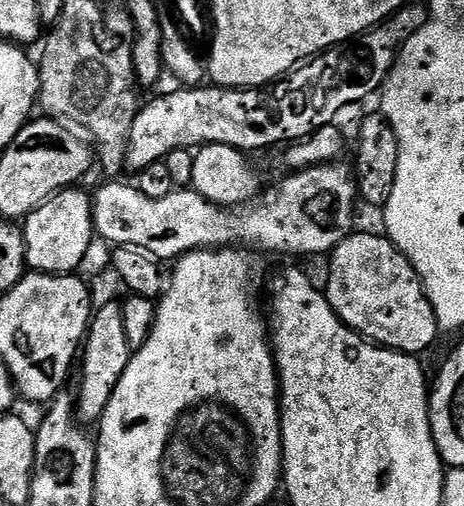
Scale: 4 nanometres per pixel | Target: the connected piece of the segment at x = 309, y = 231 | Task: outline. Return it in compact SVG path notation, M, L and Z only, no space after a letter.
M339 159L336 161L327 161L324 165L314 165L310 169L299 169L286 175L286 178L279 183L278 189L263 188L258 196L240 205L231 205L229 207L219 207L211 203L208 199L204 199L204 195L200 195L192 187L175 188L174 192L165 195L163 198L152 199L133 184L121 185L118 179L114 179L111 185L102 185L98 190L93 190L92 193L92 215L94 216L94 232L99 238L102 237L106 241L111 241L111 246L117 247L120 245L131 245L132 247L140 247L144 251L151 253L159 262L173 263L184 254L190 253L193 249L225 249L227 247L251 247L256 249L264 249L268 253L291 253L294 257L318 257L333 253L336 246L342 242L345 237L349 237L354 225L354 204L359 204L358 183L354 179L354 170L349 164L345 165L345 160Z

